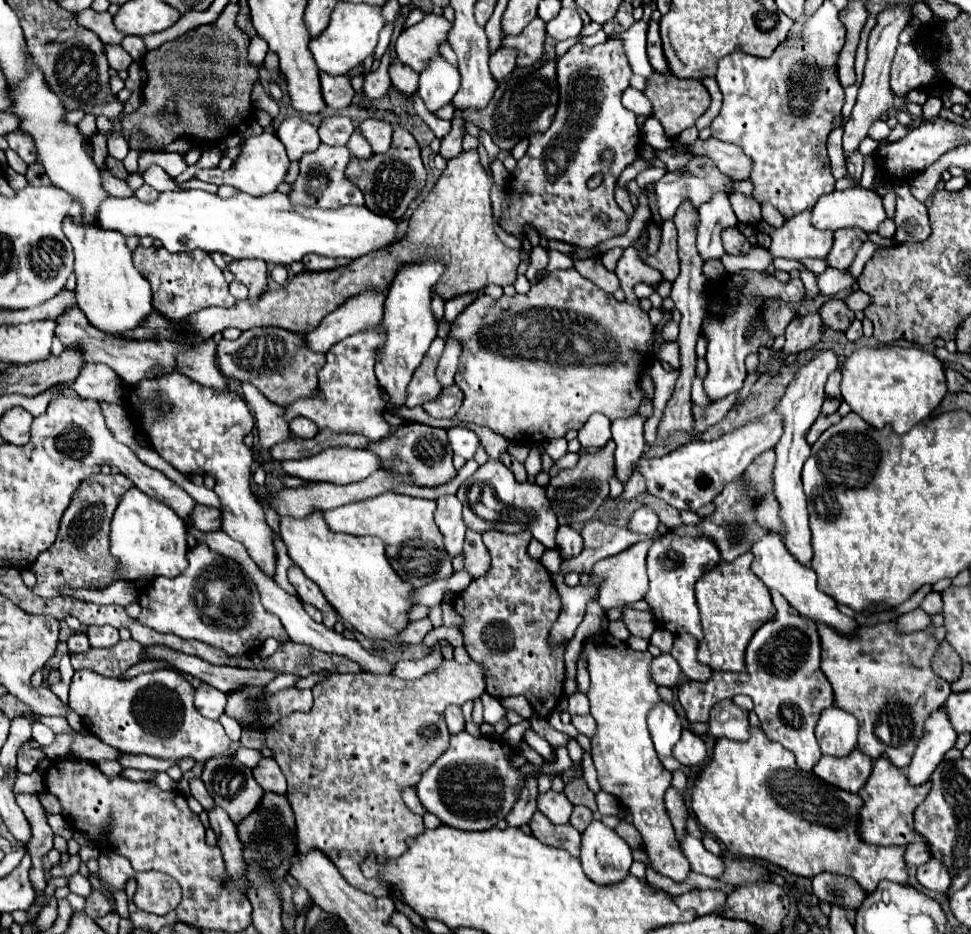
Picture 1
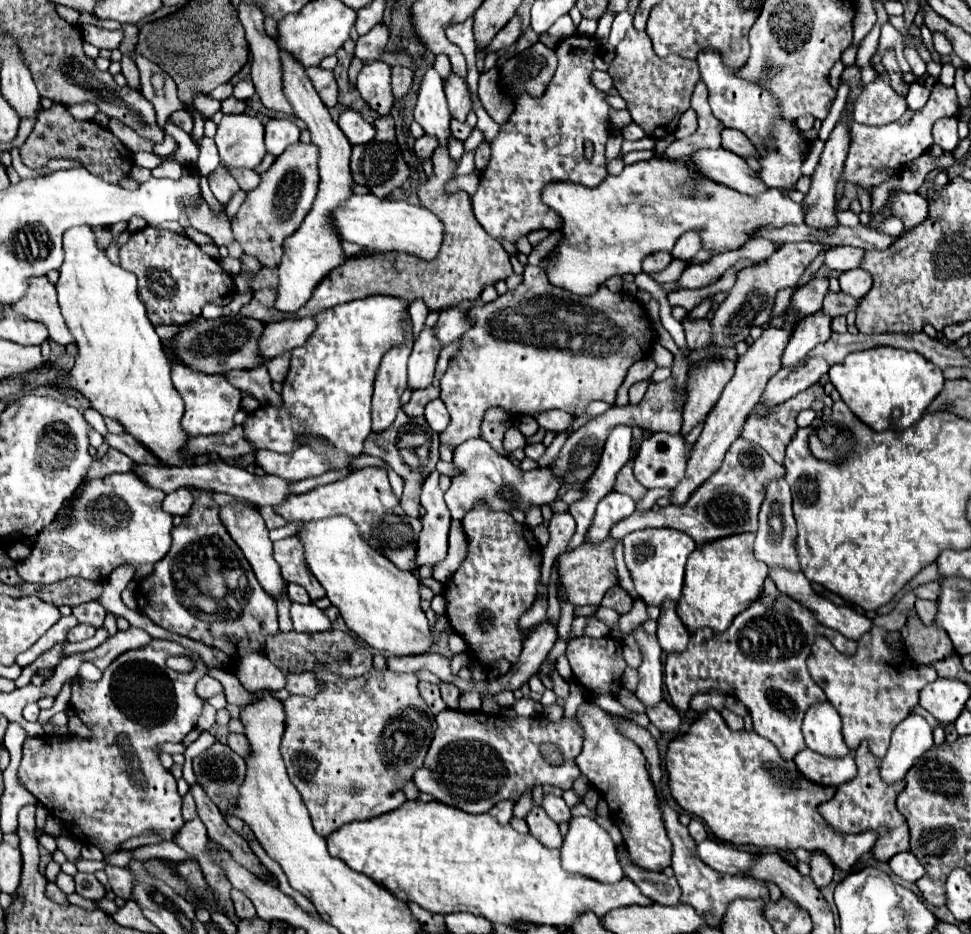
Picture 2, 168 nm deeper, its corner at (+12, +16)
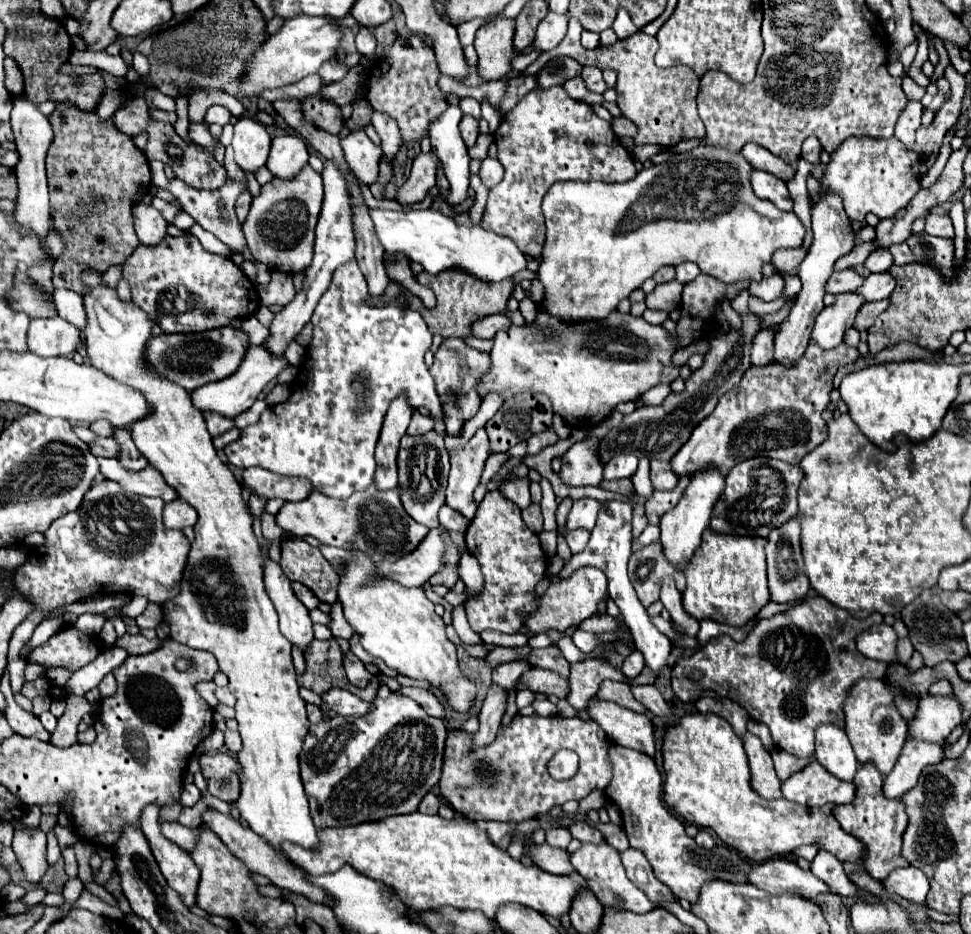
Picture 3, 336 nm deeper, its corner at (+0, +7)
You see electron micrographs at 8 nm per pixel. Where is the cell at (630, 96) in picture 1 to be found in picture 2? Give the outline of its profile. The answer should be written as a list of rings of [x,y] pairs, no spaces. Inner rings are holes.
[[[594,72],[592,74],[592,82],[596,84],[596,88],[598,90],[602,90],[602,92],[608,92],[610,88],[614,88],[614,84],[612,84],[612,78],[608,76],[608,72]]]

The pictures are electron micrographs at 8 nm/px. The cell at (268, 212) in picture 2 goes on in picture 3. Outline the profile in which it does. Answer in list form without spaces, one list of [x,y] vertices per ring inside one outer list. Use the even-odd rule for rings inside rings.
[[[306,165],[292,179],[272,179],[266,183],[258,197],[252,199],[250,213],[242,225],[248,249],[254,259],[262,261],[270,271],[300,273],[312,263],[314,227],[320,215],[324,189],[322,177],[310,165]]]

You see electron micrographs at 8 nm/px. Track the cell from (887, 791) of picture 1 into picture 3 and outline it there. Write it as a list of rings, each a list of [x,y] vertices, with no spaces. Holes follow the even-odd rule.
[[[870,761],[860,765],[856,777],[856,797],[848,805],[840,805],[834,809],[834,817],[842,825],[842,829],[856,839],[860,839],[866,845],[866,871],[878,879],[884,881],[896,867],[906,867],[908,861],[904,861],[900,849],[902,849],[902,835],[908,827],[908,815],[904,811],[904,803],[900,799],[888,799],[882,793],[882,775],[878,773],[876,765]]]

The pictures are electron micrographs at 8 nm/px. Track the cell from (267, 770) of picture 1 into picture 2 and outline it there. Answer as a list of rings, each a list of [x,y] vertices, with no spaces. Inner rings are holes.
[[[228,732],[228,742],[226,742],[236,754],[240,754],[242,758],[246,758],[250,754],[250,744],[246,740],[244,734],[234,734],[234,732]]]

